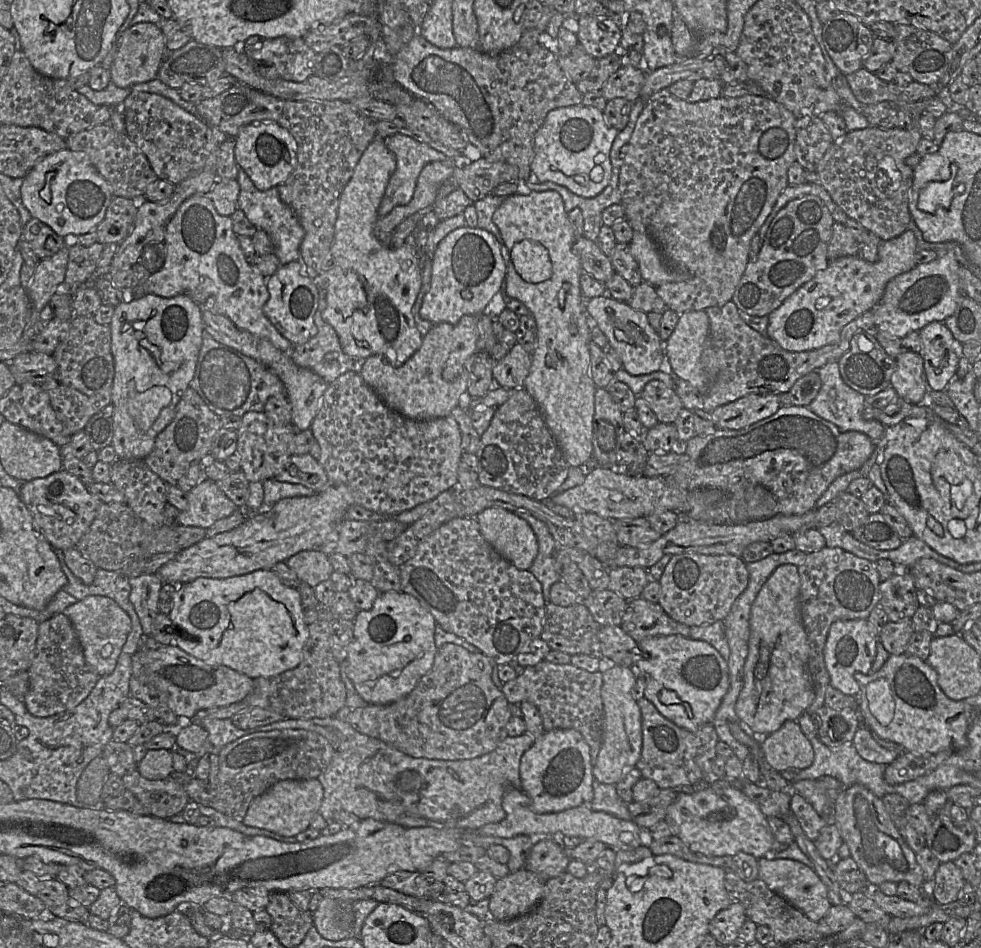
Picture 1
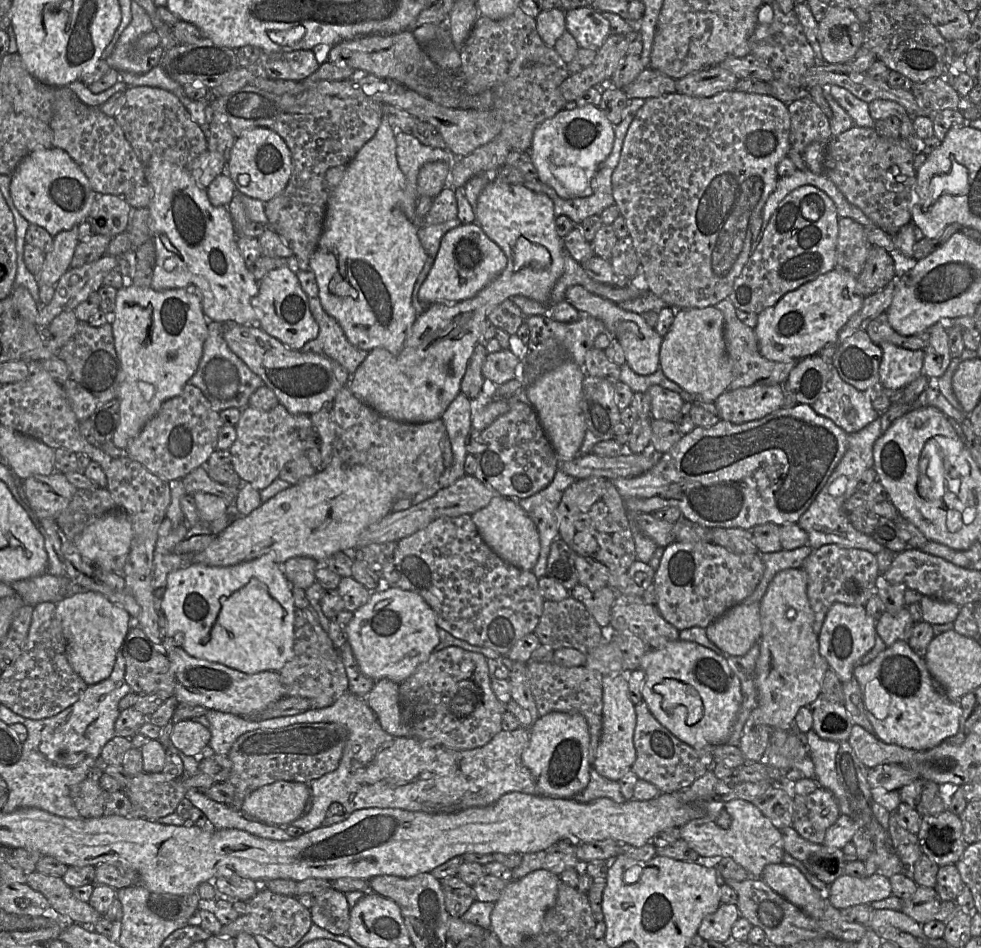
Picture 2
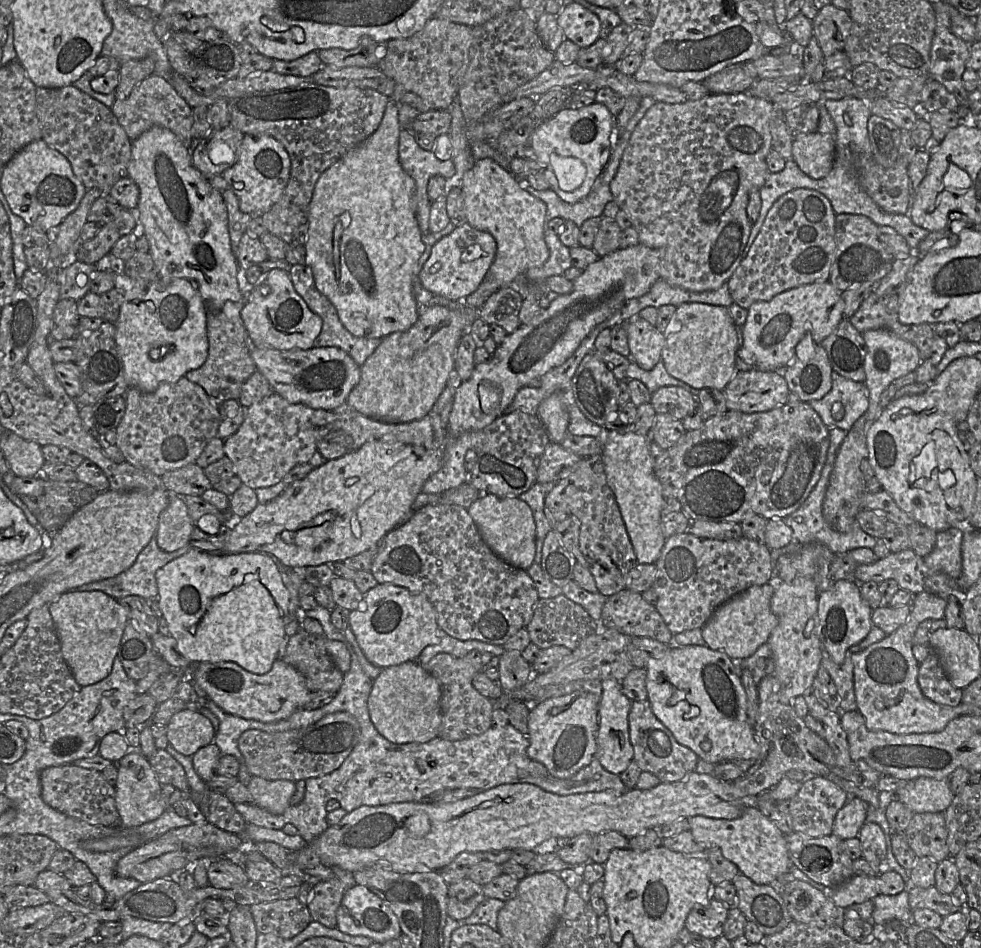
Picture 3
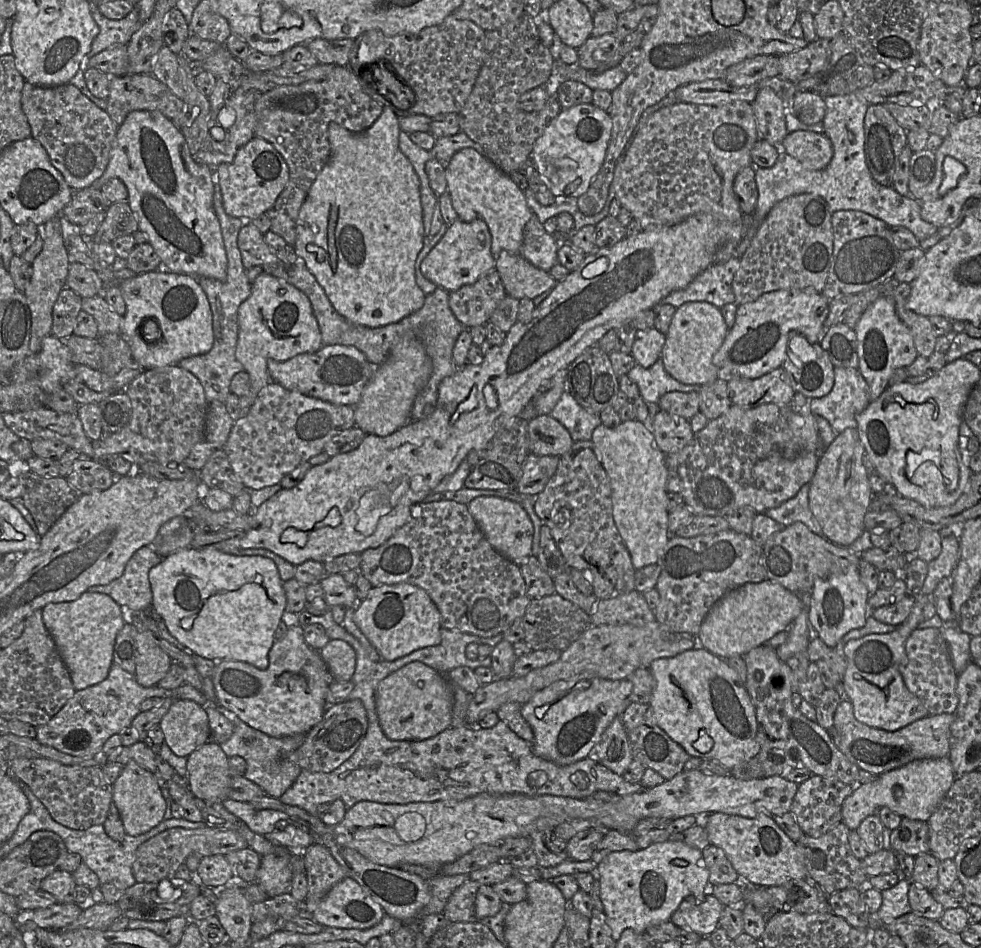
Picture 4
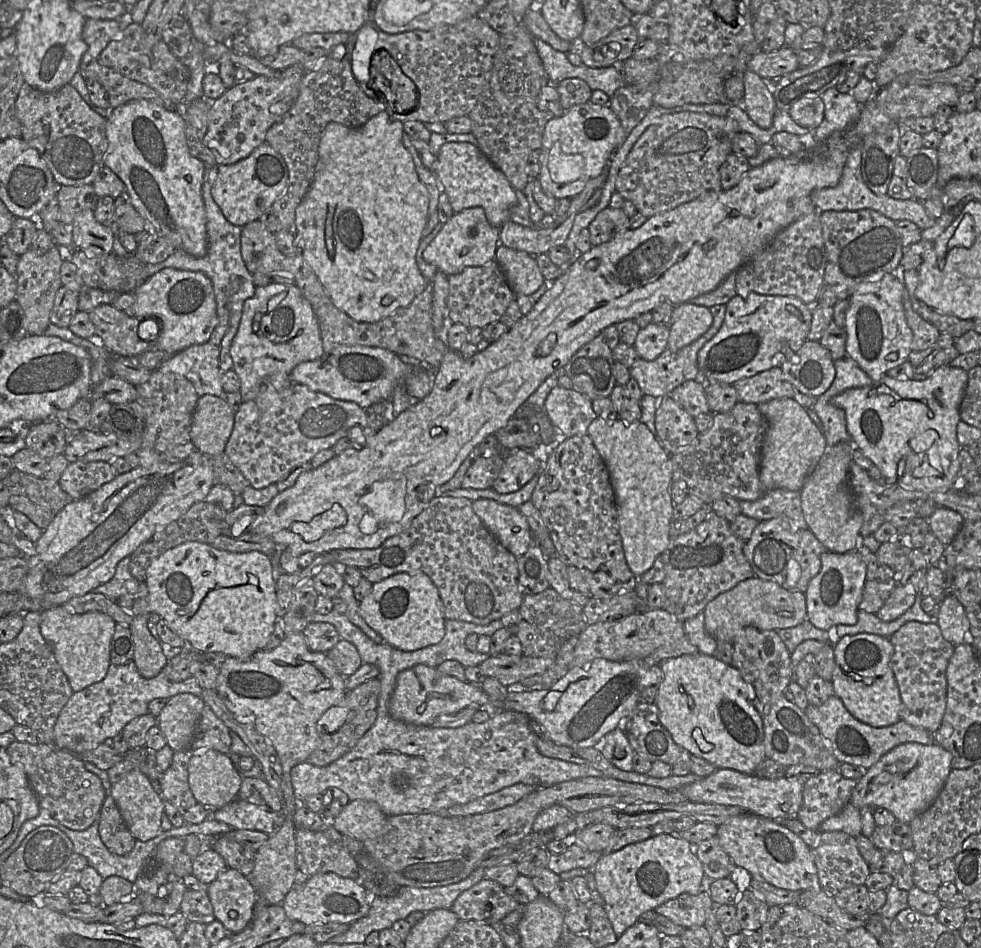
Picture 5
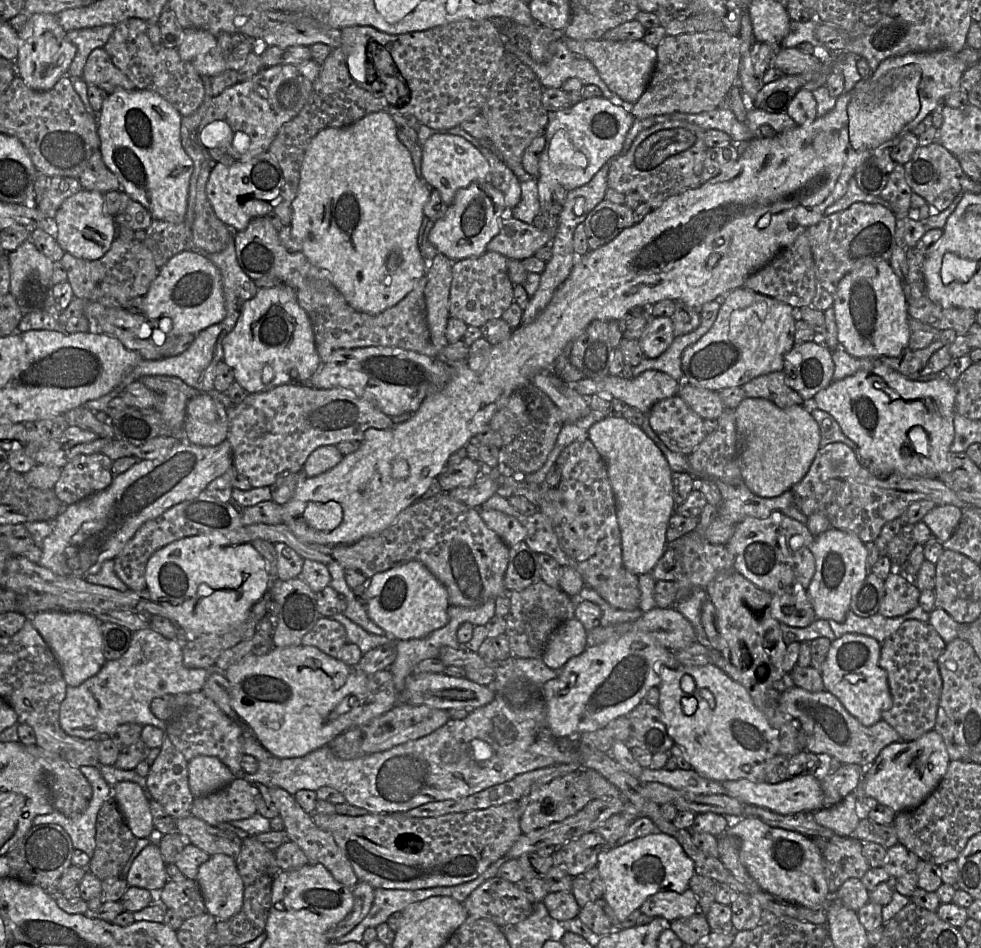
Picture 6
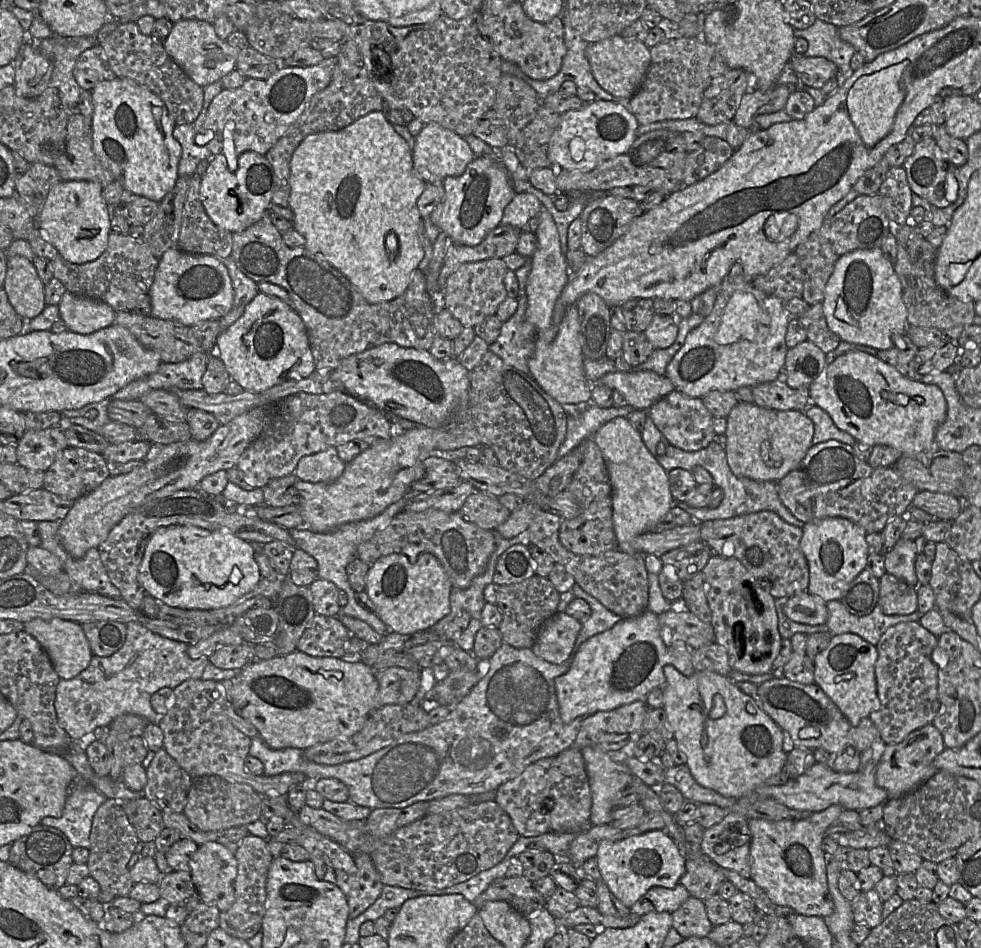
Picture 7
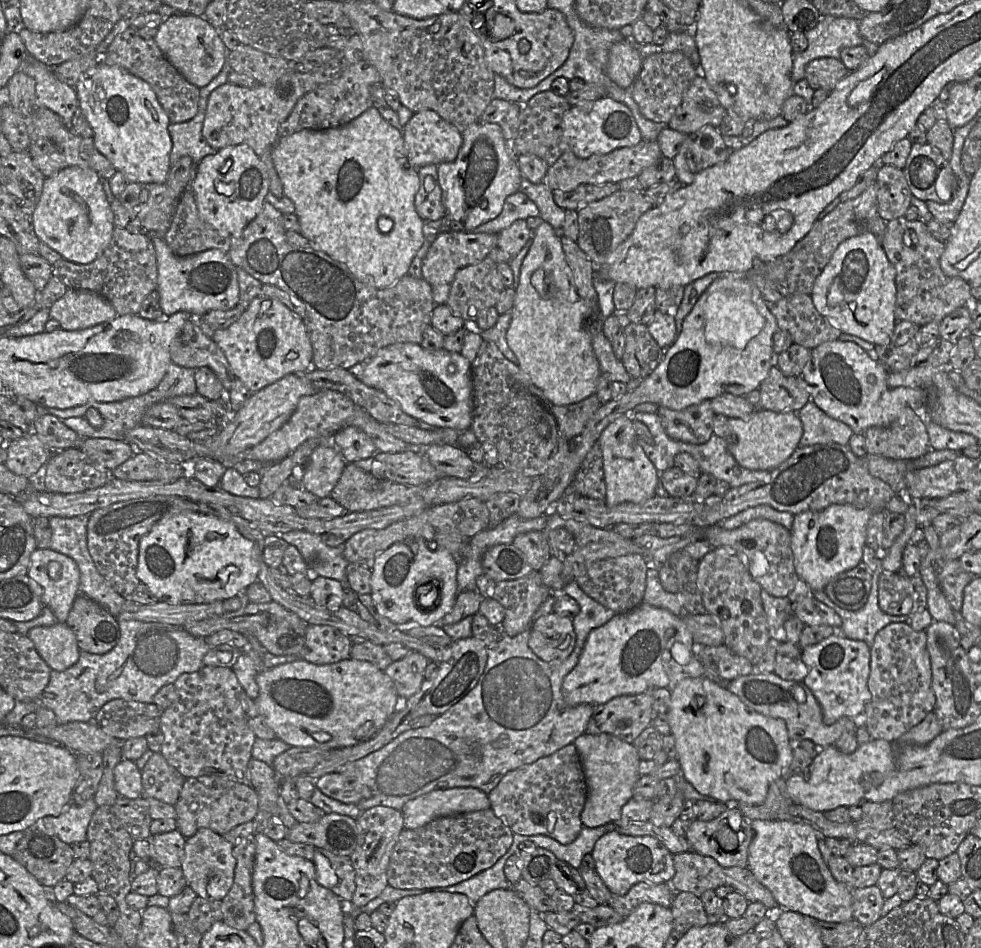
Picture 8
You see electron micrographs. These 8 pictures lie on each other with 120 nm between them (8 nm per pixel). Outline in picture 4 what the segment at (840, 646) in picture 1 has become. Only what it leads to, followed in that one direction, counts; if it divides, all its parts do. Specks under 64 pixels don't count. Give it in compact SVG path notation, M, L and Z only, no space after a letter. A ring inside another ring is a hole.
M858 570L833 573L825 579L816 579L810 591L808 620L817 632L817 637L827 646L835 647L846 633L862 628L866 623L869 596Z

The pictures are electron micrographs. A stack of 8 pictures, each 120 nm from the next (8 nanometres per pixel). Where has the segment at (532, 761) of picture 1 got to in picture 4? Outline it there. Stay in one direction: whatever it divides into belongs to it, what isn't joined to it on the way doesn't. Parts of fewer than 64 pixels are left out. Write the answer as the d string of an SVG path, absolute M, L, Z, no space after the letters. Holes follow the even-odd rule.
M591 673L557 681L537 692L522 704L521 710L534 732L534 754L558 765L570 765L593 756L606 729L630 702L631 692L630 679L608 680Z

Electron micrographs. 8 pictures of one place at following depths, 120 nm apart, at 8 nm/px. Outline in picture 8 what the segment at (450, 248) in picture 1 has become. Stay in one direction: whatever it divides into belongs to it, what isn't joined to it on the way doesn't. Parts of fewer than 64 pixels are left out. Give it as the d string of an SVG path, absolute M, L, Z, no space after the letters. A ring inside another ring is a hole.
M477 122L462 132L462 145L453 162L441 163L438 166L438 182L443 193L443 204L446 216L452 220L451 231L473 232L479 225L496 218L502 211L505 199L519 191L522 174L501 127L495 123Z

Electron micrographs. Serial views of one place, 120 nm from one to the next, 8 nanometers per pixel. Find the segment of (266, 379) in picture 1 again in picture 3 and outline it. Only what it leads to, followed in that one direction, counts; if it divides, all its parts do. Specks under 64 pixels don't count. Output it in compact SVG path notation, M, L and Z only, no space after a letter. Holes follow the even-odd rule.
M239 267L237 274L244 298L236 302L226 301L218 312L207 312L207 359L201 367L185 374L189 381L205 390L209 400L215 406L220 406L226 400L238 400L243 383L256 371L256 366L249 355L251 342L240 317L250 287L244 283L244 271Z

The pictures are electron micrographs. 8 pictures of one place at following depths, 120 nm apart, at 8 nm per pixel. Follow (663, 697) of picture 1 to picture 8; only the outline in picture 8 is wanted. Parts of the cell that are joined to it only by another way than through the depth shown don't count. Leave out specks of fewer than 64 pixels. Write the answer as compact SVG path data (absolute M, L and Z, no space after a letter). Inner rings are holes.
M685 677L677 682L671 690L671 700L667 715L671 734L673 734L676 742L677 760L681 766L681 774L700 794L709 796L713 798L714 801L725 803L727 807L731 805L731 803L734 803L734 801L740 801L746 804L761 804L764 802L770 784L776 779L782 777L783 773L789 768L793 761L791 739L789 738L787 726L783 719L772 718L753 710L724 685L720 685L709 678Z

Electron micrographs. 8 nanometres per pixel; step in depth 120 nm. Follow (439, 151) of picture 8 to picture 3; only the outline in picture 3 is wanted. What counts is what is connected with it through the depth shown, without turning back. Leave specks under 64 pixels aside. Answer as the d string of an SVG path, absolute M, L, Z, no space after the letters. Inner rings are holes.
M491 158L476 160L462 178L463 211L468 223L478 230L492 234L497 242L497 253L490 267L500 287L509 287L534 267L549 258L544 240L546 205L519 185L518 179Z

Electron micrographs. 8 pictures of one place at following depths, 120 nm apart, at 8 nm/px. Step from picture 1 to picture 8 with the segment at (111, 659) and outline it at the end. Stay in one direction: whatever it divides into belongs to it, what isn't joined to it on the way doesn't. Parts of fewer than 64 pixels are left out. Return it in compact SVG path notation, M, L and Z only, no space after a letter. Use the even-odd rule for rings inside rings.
M66 623L34 627L27 636L51 670L64 671L79 660L77 637Z

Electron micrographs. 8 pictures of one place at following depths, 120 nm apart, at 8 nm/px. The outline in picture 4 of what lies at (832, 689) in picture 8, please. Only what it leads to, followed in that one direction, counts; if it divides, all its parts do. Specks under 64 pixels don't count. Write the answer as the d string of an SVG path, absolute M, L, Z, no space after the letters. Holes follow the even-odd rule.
M922 593L915 598L909 616L895 631L852 639L844 646L847 668L843 687L846 699L853 705L855 718L867 726L894 732L929 716L922 702L906 687L900 672L900 665L905 656L905 643L910 634L924 621L923 609L931 601L931 595Z

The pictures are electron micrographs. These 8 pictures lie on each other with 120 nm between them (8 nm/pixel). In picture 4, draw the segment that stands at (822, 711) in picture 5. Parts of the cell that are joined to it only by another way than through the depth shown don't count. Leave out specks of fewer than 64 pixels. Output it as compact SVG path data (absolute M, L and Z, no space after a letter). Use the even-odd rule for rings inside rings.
M843 699L835 712L830 735L834 744L852 763L862 770L881 775L914 760L948 757L954 720L954 714L927 716L897 731L889 732L859 722L854 716L851 702Z

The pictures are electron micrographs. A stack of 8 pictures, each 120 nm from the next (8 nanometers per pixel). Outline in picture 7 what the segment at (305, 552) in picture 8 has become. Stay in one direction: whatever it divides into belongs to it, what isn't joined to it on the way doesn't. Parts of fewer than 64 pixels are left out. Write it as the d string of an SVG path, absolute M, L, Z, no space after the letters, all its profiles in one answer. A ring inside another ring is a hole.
M410 489L399 501L390 505L384 512L378 516L358 521L351 522L340 526L339 528L329 533L316 533L304 528L304 525L290 529L290 534L295 541L296 548L304 550L306 553L311 555L318 564L318 578L324 579L334 583L338 589L345 592L348 596L348 603L345 607L341 608L341 614L357 618L364 621L370 627L372 627L377 633L386 636L392 632L389 628L381 621L378 615L372 611L363 608L355 599L355 591L352 589L348 576L347 566L357 558L358 546L370 539L376 532L386 528L392 519L403 512L407 504L420 492Z

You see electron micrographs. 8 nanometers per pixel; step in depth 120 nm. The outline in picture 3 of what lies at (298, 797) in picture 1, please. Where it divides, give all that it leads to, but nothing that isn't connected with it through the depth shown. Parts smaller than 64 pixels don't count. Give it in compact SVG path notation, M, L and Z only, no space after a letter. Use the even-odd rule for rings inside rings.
M252 777L247 785L256 806L272 814L282 814L289 806L295 793L295 782L289 780L265 780Z

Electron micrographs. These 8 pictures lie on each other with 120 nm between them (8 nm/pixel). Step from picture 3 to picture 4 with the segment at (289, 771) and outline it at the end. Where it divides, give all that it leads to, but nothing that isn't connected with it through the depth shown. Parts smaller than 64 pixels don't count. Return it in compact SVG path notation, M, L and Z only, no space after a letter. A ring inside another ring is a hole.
M359 699L328 705L321 721L305 736L303 744L288 759L311 772L331 772L346 761L358 748L368 728L368 717Z

